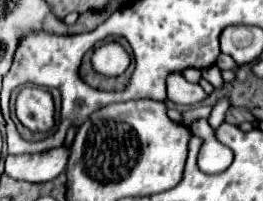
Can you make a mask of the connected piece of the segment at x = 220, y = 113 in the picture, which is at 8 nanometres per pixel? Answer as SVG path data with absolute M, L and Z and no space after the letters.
M222 97L222 99L212 107L212 113L210 113L210 117L208 117L208 123L210 123L212 129L216 129L216 127L224 121L224 115L226 115L228 107L230 107L228 97Z

